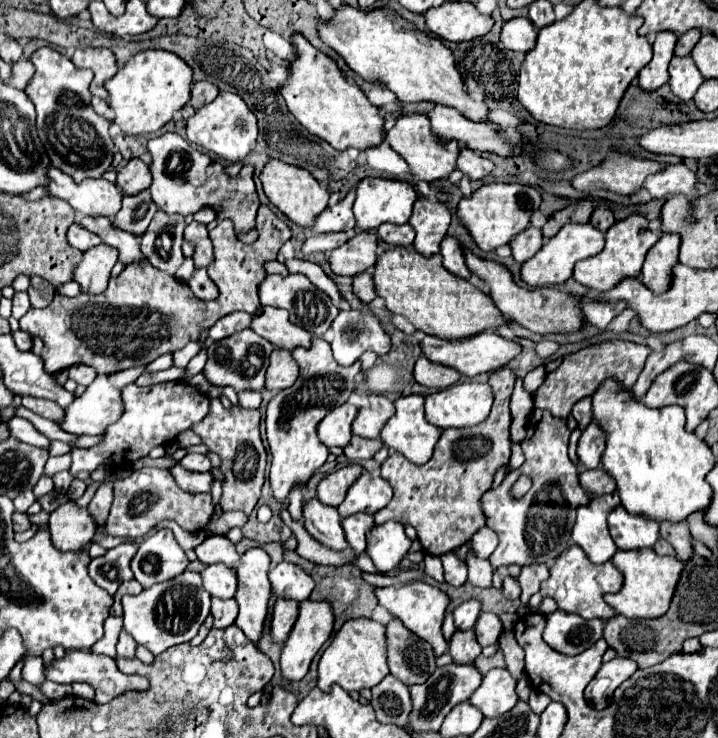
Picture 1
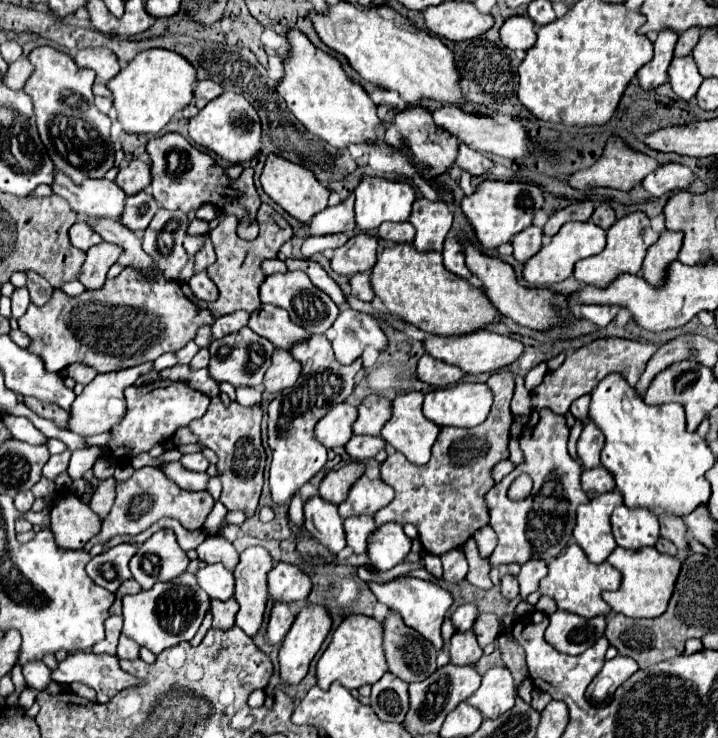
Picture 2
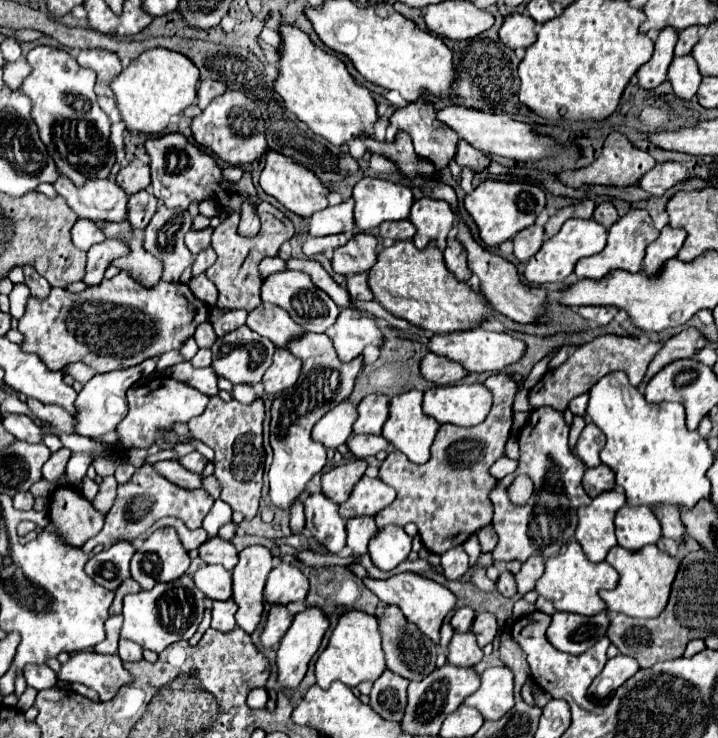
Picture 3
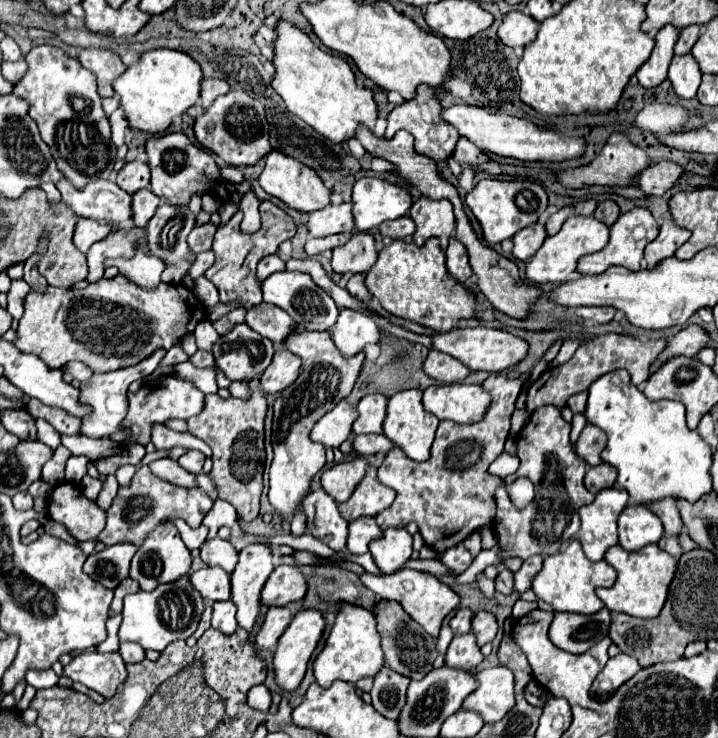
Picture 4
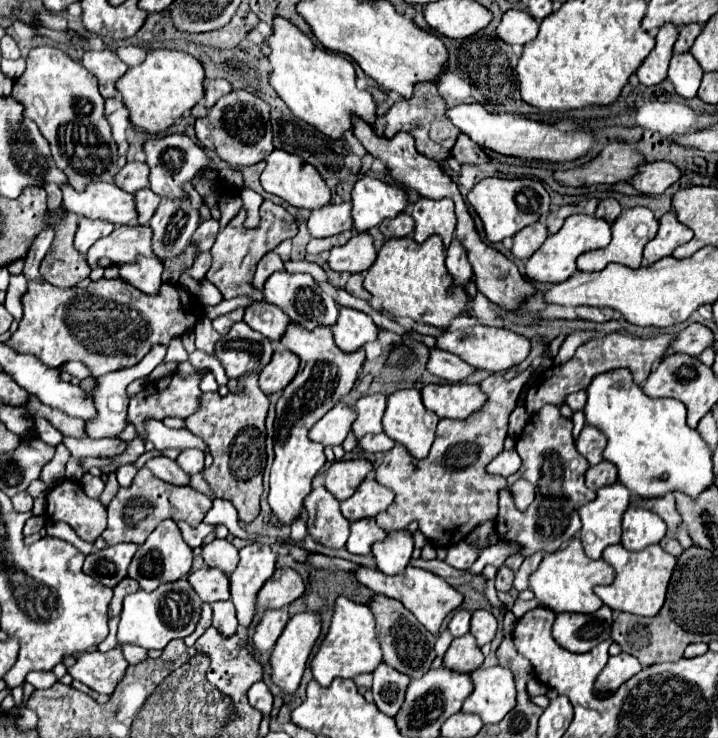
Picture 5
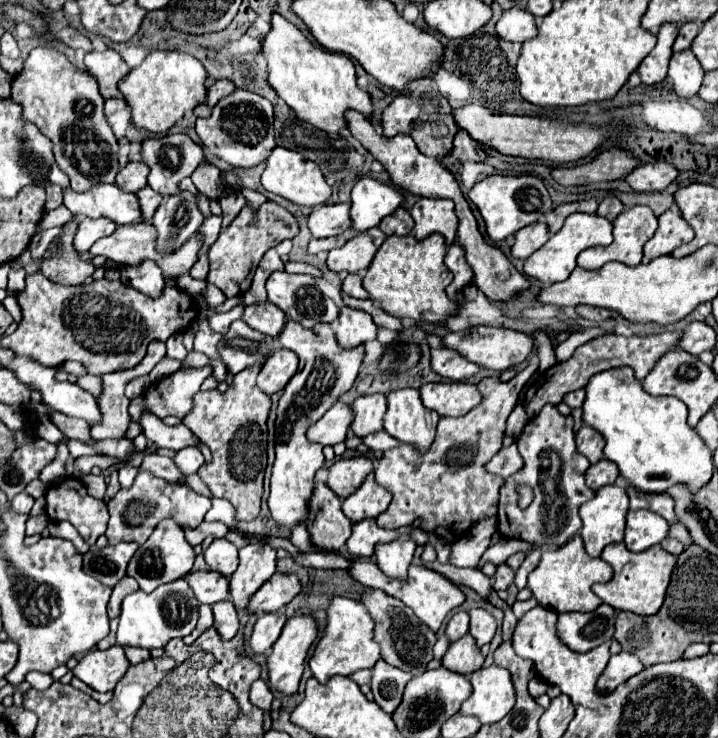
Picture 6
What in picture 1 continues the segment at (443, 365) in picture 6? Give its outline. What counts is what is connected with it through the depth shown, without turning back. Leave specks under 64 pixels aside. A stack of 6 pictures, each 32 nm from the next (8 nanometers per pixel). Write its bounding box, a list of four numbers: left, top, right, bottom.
[414,356,460,390]

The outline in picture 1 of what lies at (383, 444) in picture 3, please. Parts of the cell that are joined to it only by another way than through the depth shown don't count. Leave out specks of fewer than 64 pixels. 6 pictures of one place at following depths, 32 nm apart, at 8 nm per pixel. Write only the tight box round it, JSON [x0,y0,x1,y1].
[344,436,382,462]

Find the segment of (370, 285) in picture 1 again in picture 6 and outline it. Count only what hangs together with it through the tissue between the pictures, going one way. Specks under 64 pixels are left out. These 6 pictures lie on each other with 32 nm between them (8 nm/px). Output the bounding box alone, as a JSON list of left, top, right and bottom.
[342,274,370,298]

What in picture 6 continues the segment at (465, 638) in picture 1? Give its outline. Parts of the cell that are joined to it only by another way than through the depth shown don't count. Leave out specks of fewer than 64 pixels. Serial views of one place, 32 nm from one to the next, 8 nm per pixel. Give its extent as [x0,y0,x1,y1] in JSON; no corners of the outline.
[442,634,484,676]

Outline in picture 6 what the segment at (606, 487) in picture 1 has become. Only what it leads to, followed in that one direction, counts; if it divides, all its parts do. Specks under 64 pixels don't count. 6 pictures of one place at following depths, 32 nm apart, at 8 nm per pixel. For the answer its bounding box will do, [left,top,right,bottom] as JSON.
[586,460,618,490]

